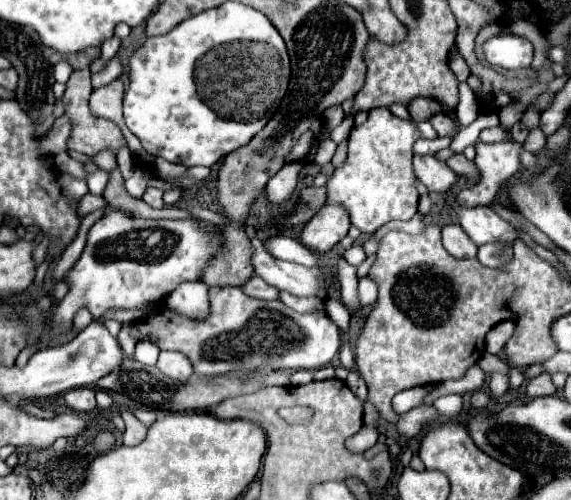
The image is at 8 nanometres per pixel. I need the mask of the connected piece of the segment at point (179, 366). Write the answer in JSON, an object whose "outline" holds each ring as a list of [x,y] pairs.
{"outline":[[[161,351],[159,353],[159,361],[157,367],[167,373],[167,377],[175,379],[175,381],[187,381],[187,377],[193,373],[191,363],[187,361],[187,357],[183,357],[183,353],[179,351]]]}

